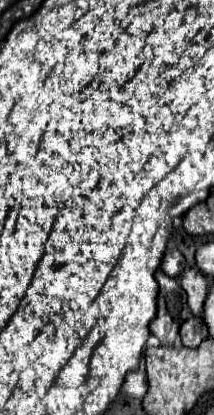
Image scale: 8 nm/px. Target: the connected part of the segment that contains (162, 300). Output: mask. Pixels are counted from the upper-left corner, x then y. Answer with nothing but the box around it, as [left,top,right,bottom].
[150,269,190,345]

